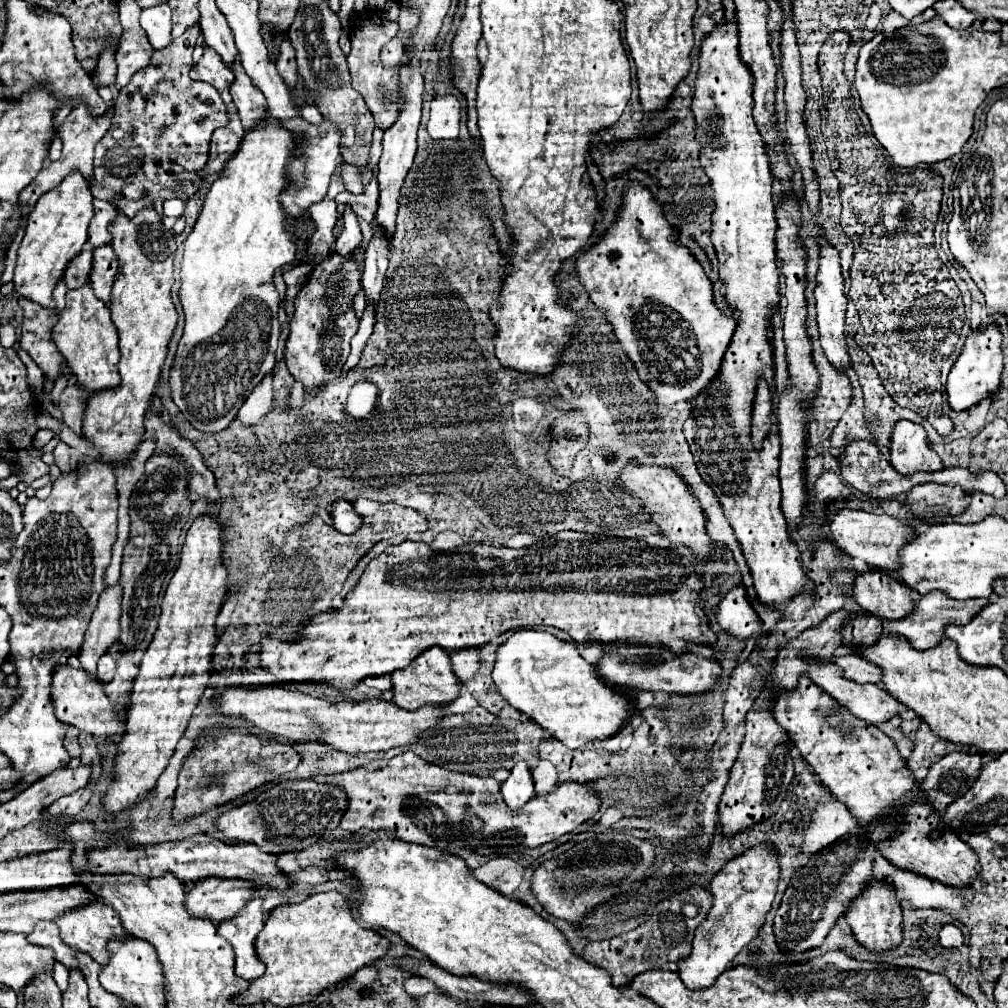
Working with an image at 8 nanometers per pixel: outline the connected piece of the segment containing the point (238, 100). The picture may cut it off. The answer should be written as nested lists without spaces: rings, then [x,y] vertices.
[[[236,60],[236,64],[232,66],[236,80],[230,86],[230,94],[232,100],[238,108],[240,120],[244,130],[254,130],[262,120],[268,118],[268,106],[266,106],[266,98],[264,94],[250,82],[250,78],[246,78],[240,62]]]

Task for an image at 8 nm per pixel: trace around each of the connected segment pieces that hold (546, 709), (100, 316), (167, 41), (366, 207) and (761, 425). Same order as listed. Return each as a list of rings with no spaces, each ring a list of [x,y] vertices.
[[[542,630],[514,632],[496,652],[492,678],[508,704],[530,716],[568,748],[612,738],[632,716],[630,698],[608,686],[572,642],[562,642]]]
[[[82,286],[78,290],[68,290],[66,308],[52,332],[54,332],[54,342],[56,342],[58,350],[62,352],[62,356],[66,358],[78,384],[84,386],[90,394],[120,386],[118,332],[110,318],[108,306],[94,296],[90,286]]]
[[[158,4],[154,8],[144,8],[140,16],[140,24],[146,30],[146,36],[154,50],[168,48],[172,44],[172,22],[170,22],[170,6]]]
[[[376,178],[370,182],[370,186],[358,194],[358,196],[352,196],[354,202],[350,204],[354,208],[354,212],[360,216],[360,218],[366,218],[366,222],[370,222],[370,226],[374,226],[374,210],[378,208],[378,182]]]
[[[764,380],[758,382],[756,390],[756,402],[752,410],[752,442],[756,448],[760,448],[760,442],[766,438],[768,430],[774,424],[774,404],[768,390],[768,384]]]

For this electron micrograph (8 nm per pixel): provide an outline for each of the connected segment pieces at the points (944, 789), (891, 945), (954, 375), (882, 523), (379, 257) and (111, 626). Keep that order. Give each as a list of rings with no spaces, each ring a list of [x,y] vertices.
[[[950,752],[936,762],[920,784],[922,794],[936,812],[966,794],[982,772],[982,752]]]
[[[874,882],[868,886],[856,902],[850,904],[846,920],[852,928],[852,934],[860,946],[868,952],[886,952],[894,950],[902,942],[902,910],[896,902],[896,890],[886,886],[884,882]]]
[[[994,324],[976,330],[974,334],[966,338],[962,354],[954,362],[948,374],[948,384],[946,384],[948,406],[952,410],[968,410],[980,404],[984,398],[996,396],[998,386],[1000,386],[1000,372],[1002,372],[1002,348],[1000,346],[1002,346],[1002,334]]]
[[[842,510],[830,522],[830,532],[834,534],[834,542],[850,556],[860,558],[868,564],[878,564],[886,570],[898,570],[898,552],[900,548],[912,540],[916,534],[908,526],[902,526],[896,518],[886,514],[870,514],[864,510]]]
[[[374,230],[374,238],[366,248],[364,274],[362,274],[362,288],[366,294],[366,302],[372,302],[374,306],[380,302],[386,268],[388,268],[388,242],[386,238],[382,238],[382,234],[378,234],[378,230]]]
[[[116,584],[104,590],[98,608],[92,614],[84,642],[78,650],[82,670],[86,670],[90,676],[96,674],[98,658],[106,654],[108,648],[118,640],[118,616],[120,616],[120,598]]]

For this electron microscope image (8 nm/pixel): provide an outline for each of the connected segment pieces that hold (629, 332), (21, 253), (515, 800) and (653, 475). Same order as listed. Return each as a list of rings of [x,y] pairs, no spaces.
[[[628,182],[618,220],[596,246],[576,260],[580,282],[586,286],[596,308],[606,312],[622,348],[662,406],[682,400],[690,402],[704,386],[710,384],[710,380],[718,374],[722,354],[726,352],[736,328],[736,320],[724,316],[716,308],[712,282],[704,274],[702,266],[694,260],[688,248],[672,240],[672,234],[676,234],[676,230],[666,222],[666,218],[662,218],[662,210],[658,210],[654,196],[638,182]]]
[[[70,174],[58,188],[42,196],[28,218],[24,238],[18,246],[18,258],[14,268],[14,290],[44,308],[56,308],[52,292],[62,280],[68,262],[78,256],[88,240],[88,224],[94,216],[90,186],[80,174]]]
[[[518,762],[512,768],[508,780],[502,784],[502,796],[504,802],[514,810],[524,806],[534,796],[534,780],[526,762]]]
[[[630,462],[624,468],[624,472],[620,474],[620,482],[630,494],[638,496],[646,504],[646,510],[652,512],[652,520],[662,528],[664,536],[670,542],[680,542],[680,544],[692,548],[692,552],[698,558],[710,556],[712,544],[710,544],[710,538],[704,528],[704,512],[702,512],[698,500],[690,494],[688,486],[682,482],[682,478],[678,478],[678,474],[674,470],[642,466],[638,462]]]

